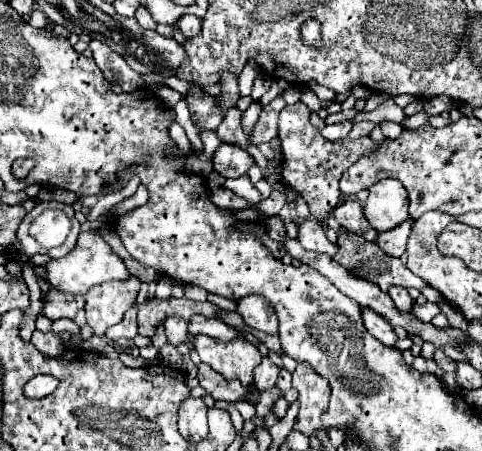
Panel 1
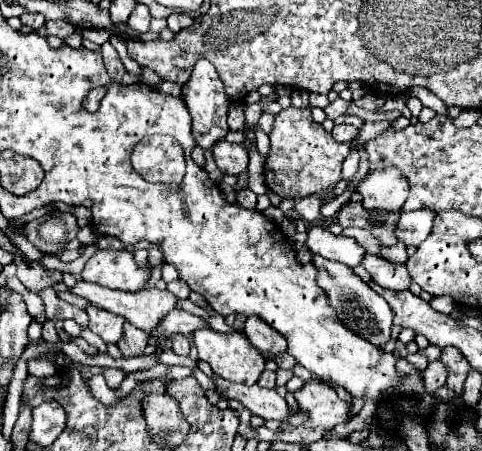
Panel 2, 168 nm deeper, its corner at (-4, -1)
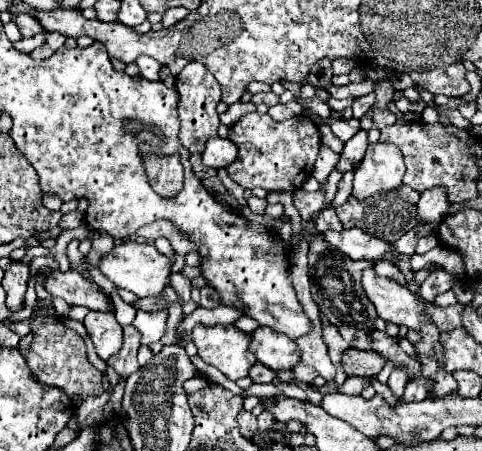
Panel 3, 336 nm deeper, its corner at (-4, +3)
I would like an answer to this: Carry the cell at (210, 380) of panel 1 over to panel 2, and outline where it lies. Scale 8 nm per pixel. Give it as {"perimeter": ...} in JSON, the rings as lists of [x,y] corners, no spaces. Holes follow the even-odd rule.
{"perimeter":[[[213,376],[213,382],[217,386],[217,392],[223,398],[241,402],[255,416],[261,416],[265,420],[289,420],[291,426],[299,426],[305,422],[305,414],[301,412],[289,418],[285,398],[281,398],[275,390],[263,388],[259,384],[253,384],[251,388],[247,384],[231,384],[229,380],[223,380],[221,376]]]}

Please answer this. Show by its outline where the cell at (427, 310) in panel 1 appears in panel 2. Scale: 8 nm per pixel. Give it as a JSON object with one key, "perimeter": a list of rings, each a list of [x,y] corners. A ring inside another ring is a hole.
{"perimeter":[[[433,296],[429,304],[431,304],[431,308],[435,308],[437,312],[443,312],[443,314],[453,314],[457,310],[455,300],[451,300],[449,296]]]}

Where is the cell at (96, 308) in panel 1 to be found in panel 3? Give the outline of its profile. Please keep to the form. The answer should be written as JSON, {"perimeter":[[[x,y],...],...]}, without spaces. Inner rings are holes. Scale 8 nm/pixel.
{"perimeter":[[[89,312],[83,320],[87,334],[91,336],[97,356],[101,360],[107,360],[121,348],[123,340],[123,328],[117,324],[115,316],[109,312]]]}

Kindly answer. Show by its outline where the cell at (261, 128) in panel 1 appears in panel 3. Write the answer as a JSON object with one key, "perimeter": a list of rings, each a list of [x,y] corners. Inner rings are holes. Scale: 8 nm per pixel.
{"perimeter":[[[272,91],[257,92],[257,94],[253,94],[253,96],[251,96],[251,102],[253,102],[253,104],[255,105],[260,104],[260,102],[263,102],[270,107],[279,103],[279,96],[277,96]]]}

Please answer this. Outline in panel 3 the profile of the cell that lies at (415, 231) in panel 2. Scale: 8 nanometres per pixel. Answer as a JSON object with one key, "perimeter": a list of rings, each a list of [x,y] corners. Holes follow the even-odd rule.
{"perimeter":[[[429,188],[419,200],[419,220],[439,224],[447,216],[447,194],[443,188]]]}

